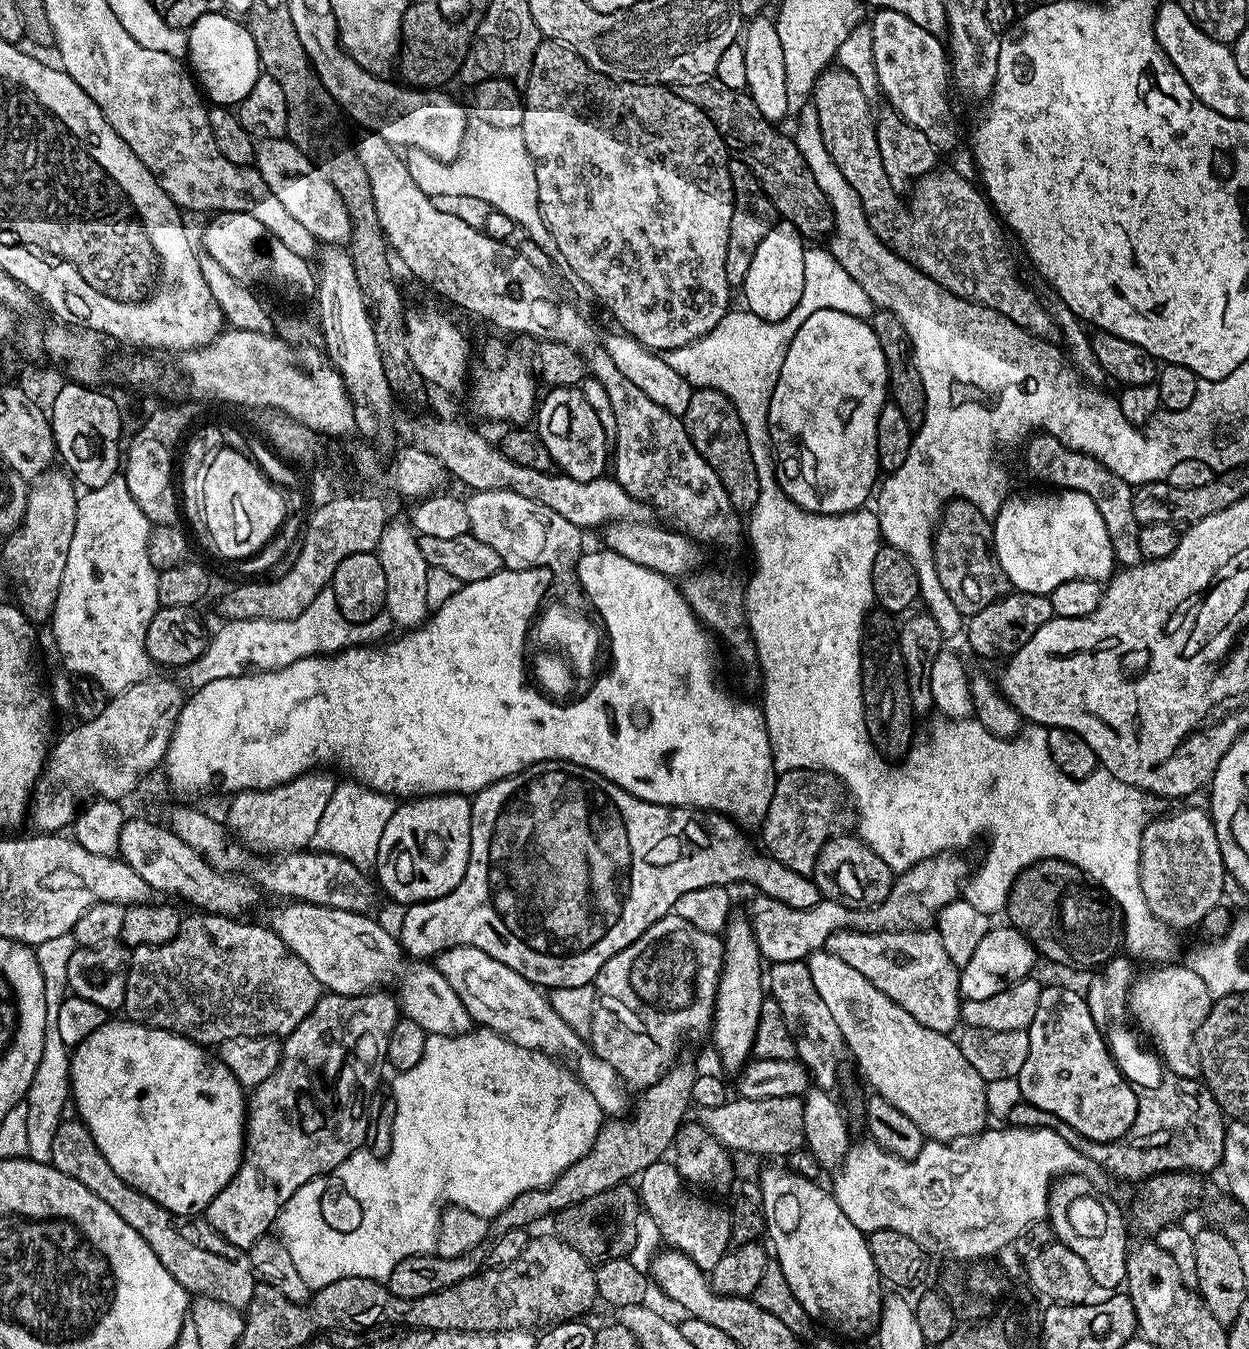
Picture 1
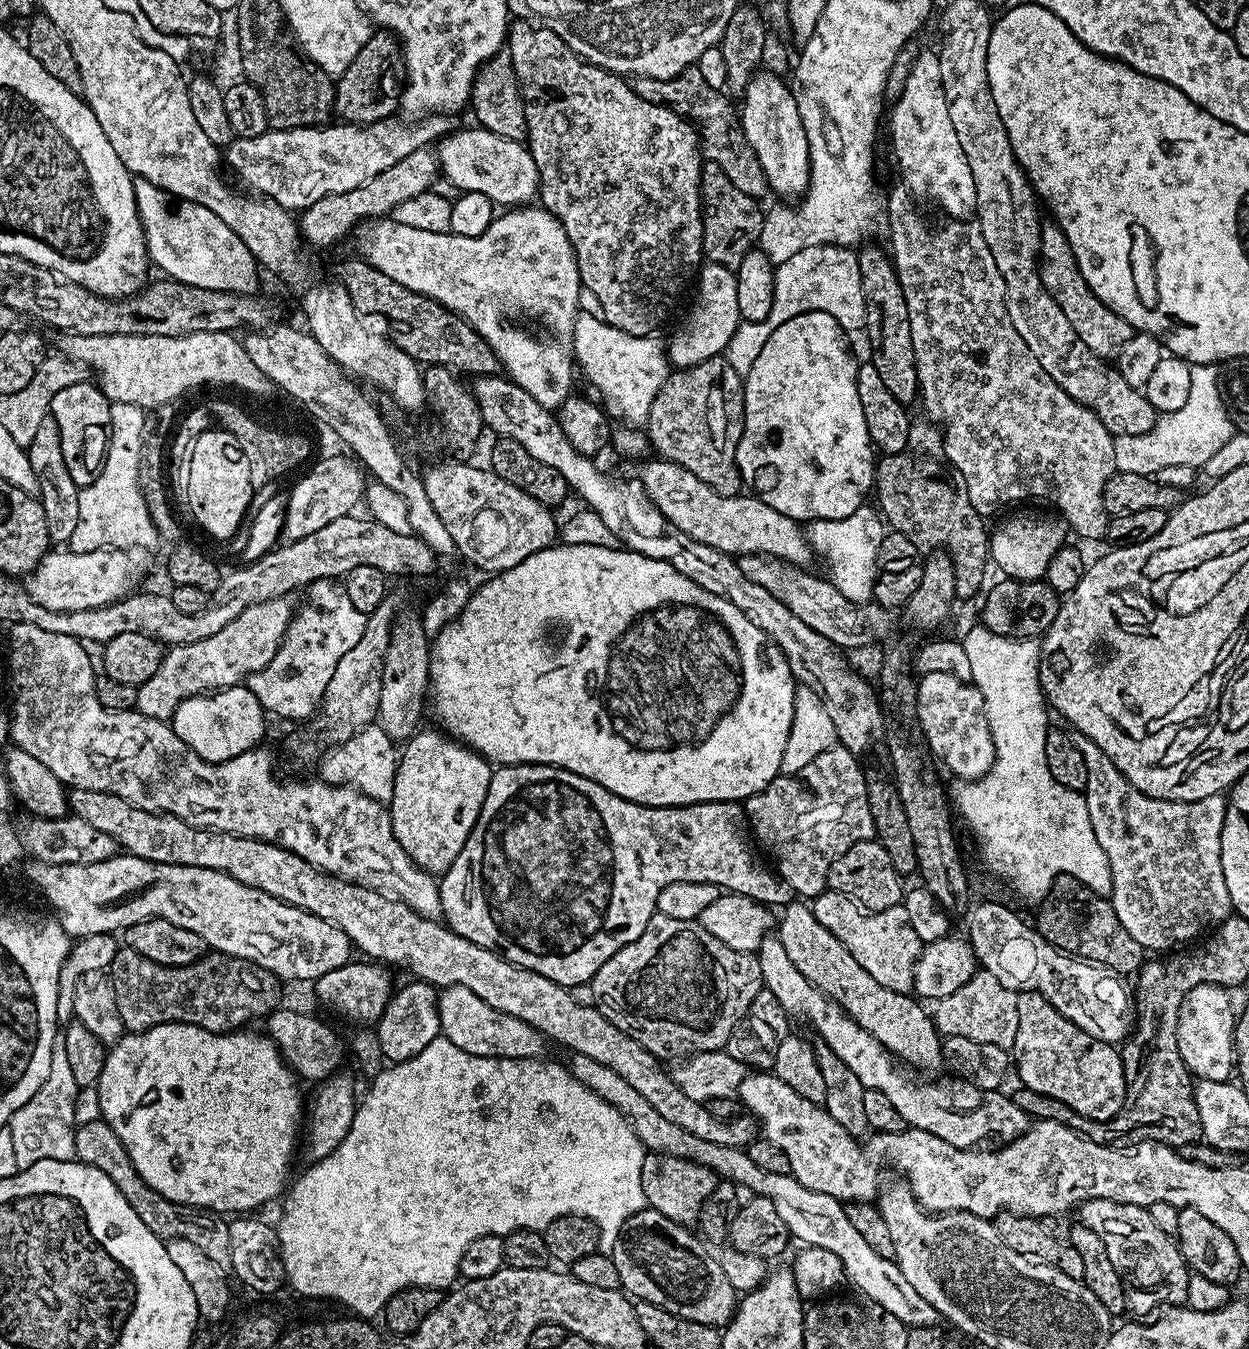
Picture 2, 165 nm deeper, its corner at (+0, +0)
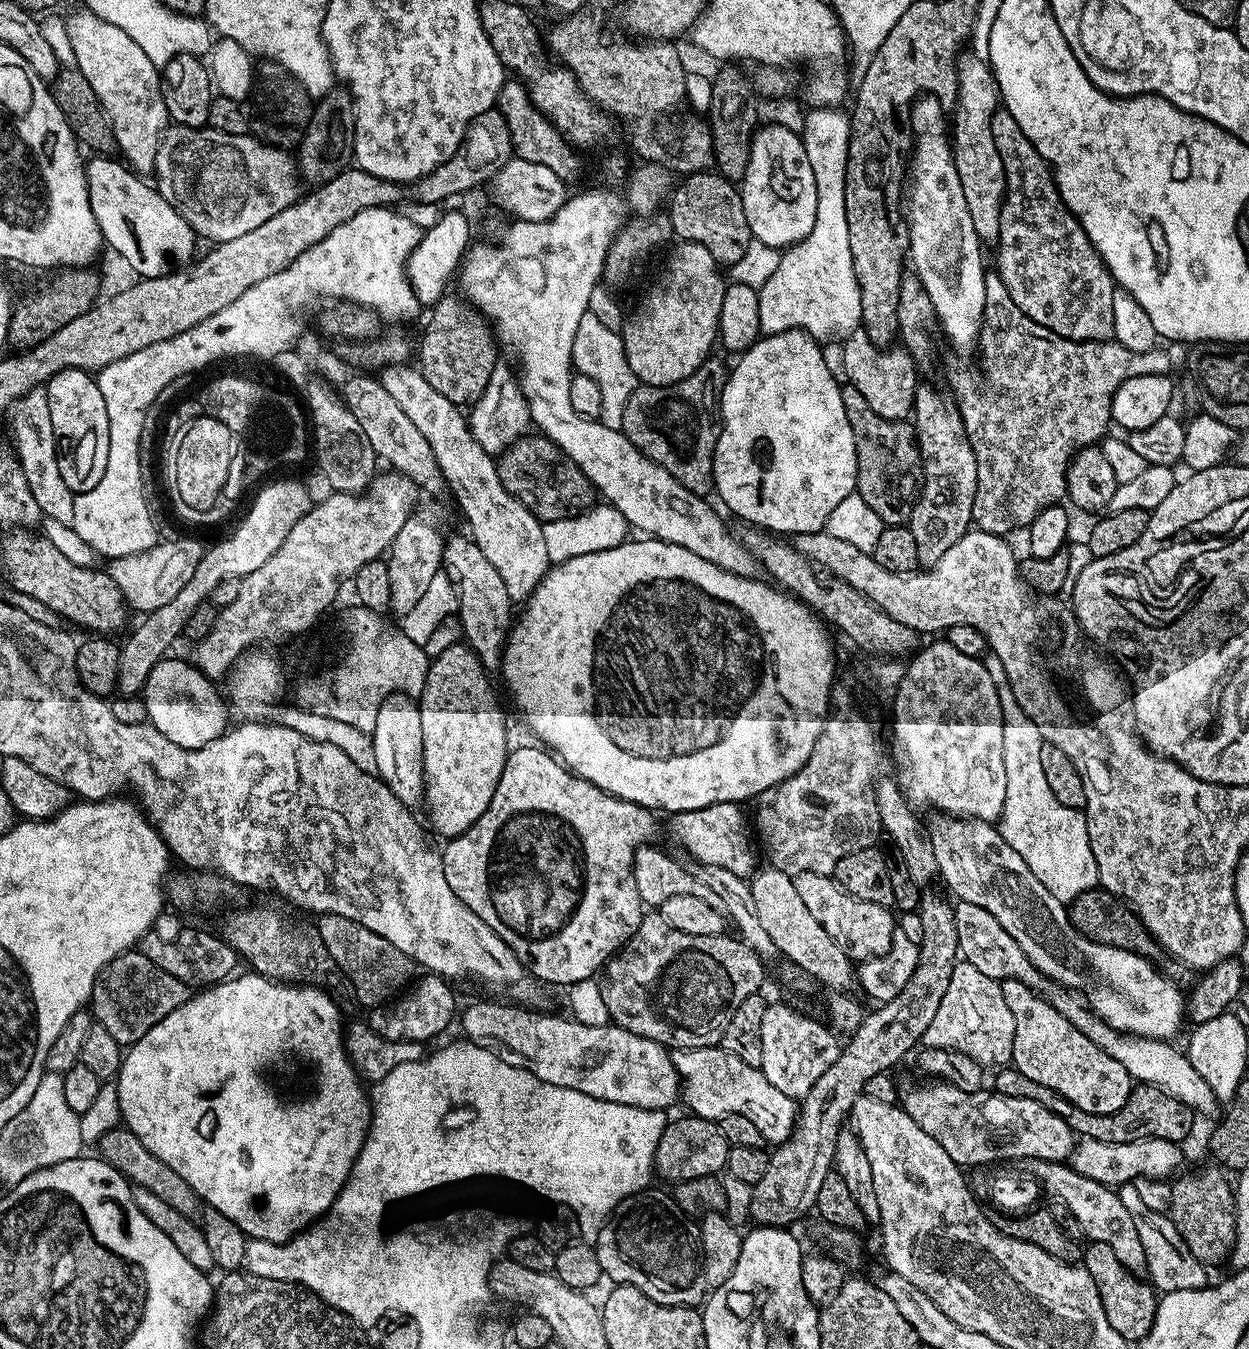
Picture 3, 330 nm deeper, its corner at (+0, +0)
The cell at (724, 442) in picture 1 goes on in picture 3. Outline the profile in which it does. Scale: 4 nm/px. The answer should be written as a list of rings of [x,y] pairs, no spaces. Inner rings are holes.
[[[717,358],[705,360],[690,378],[665,388],[640,384],[630,394],[622,412],[620,431],[644,456],[661,464],[686,490],[707,497],[713,491],[712,454],[720,437],[720,399],[729,369]]]

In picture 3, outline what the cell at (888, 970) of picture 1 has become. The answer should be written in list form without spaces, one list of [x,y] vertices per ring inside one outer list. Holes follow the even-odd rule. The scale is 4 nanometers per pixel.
[[[803,872],[801,876],[795,877],[795,882],[806,910],[810,910],[814,918],[818,918],[822,930],[826,930],[826,934],[830,934],[830,938],[834,938],[834,942],[842,946],[849,960],[863,962],[890,950],[892,935],[897,932],[898,924],[885,905],[854,898],[832,876]]]

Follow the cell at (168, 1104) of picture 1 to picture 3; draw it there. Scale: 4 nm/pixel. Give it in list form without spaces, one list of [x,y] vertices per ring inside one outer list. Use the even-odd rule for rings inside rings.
[[[259,974],[240,975],[233,975],[220,984],[192,994],[186,1003],[178,1006],[143,1034],[135,1045],[123,1053],[114,1083],[118,1090],[123,1123],[136,1135],[138,1142],[142,1142],[142,1146],[154,1154],[154,1158],[162,1158],[170,1170],[186,1178],[201,1201],[208,1208],[226,1214],[230,1222],[243,1230],[245,1237],[284,1244],[315,1224],[338,1198],[368,1136],[368,1127],[372,1121],[372,1101],[366,1088],[363,1088],[365,1085],[361,1073],[356,1071],[344,1043],[344,1024],[340,1022],[341,1005],[329,993],[322,988],[293,986]]]

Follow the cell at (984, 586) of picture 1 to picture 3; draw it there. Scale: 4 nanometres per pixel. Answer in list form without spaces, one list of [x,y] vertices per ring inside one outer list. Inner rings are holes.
[[[850,383],[841,387],[842,406],[846,406],[846,418],[850,418],[850,430],[854,430],[854,450],[856,451],[856,491],[862,500],[878,514],[884,526],[894,524],[907,525],[912,506],[916,503],[918,489],[922,479],[920,450],[916,446],[914,428],[911,423],[899,420],[878,418],[870,406],[866,406],[866,398],[858,394],[858,390]]]

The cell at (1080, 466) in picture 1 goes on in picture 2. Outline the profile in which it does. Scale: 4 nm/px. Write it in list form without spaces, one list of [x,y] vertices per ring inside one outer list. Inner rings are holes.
[[[897,186],[892,193],[886,196],[886,230],[888,226],[888,240],[892,243],[890,255],[892,265],[896,267],[898,282],[902,282],[902,294],[906,294],[906,310],[910,310],[910,342],[914,342],[914,362],[918,370],[920,383],[920,396],[924,408],[933,416],[933,421],[941,420],[943,435],[943,457],[948,458],[947,463],[966,478],[966,494],[970,494],[970,503],[978,514],[991,518],[999,508],[1012,504],[1015,500],[1049,500],[1056,504],[1055,511],[1067,522],[1073,533],[1085,536],[1088,540],[1104,540],[1108,535],[1108,512],[1104,509],[1104,491],[1111,476],[1115,476],[1118,469],[1114,458],[1116,441],[1112,433],[1102,426],[1102,422],[1085,404],[1079,404],[1038,362],[1038,358],[1022,342],[1022,334],[1014,330],[1014,322],[1010,322],[1010,314],[1006,306],[1006,282],[1002,282],[1002,273],[994,262],[994,254],[990,254],[990,246],[986,246],[986,238],[982,238],[979,224],[968,218],[952,218],[941,228],[928,228],[926,221],[920,217],[917,201],[911,192],[903,186]]]

